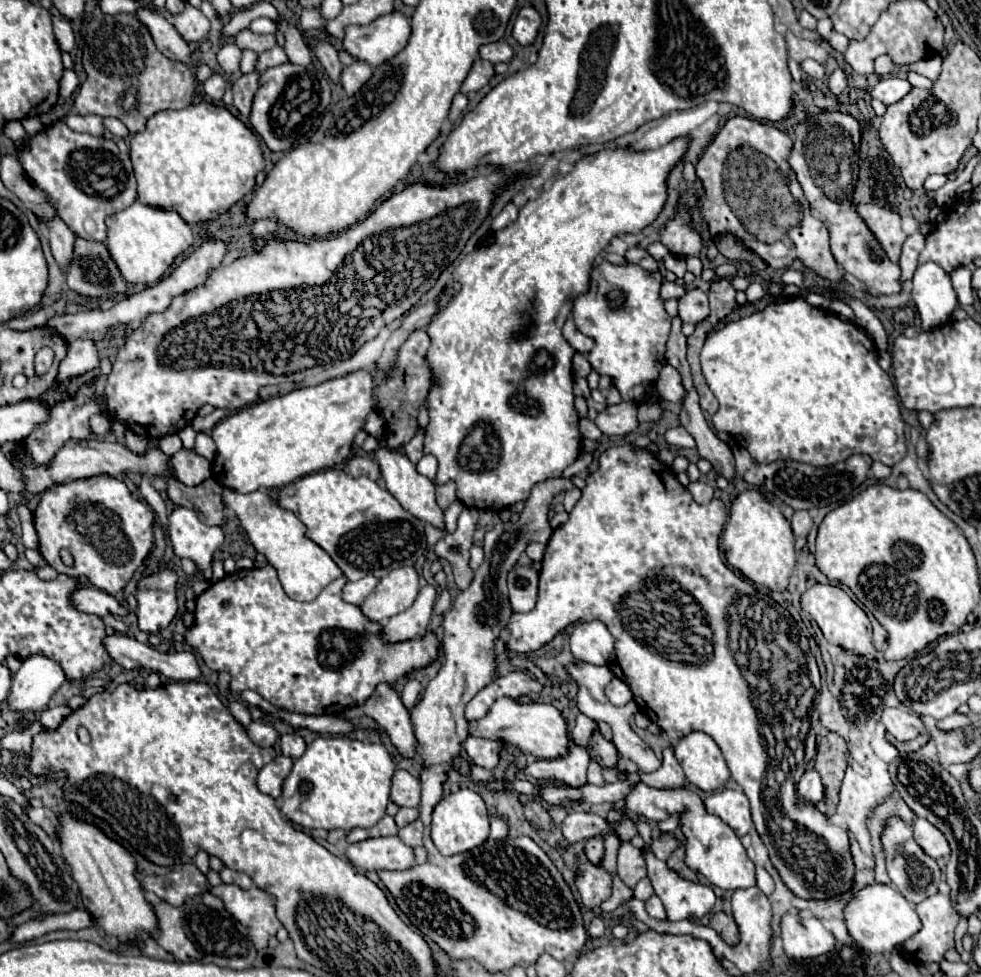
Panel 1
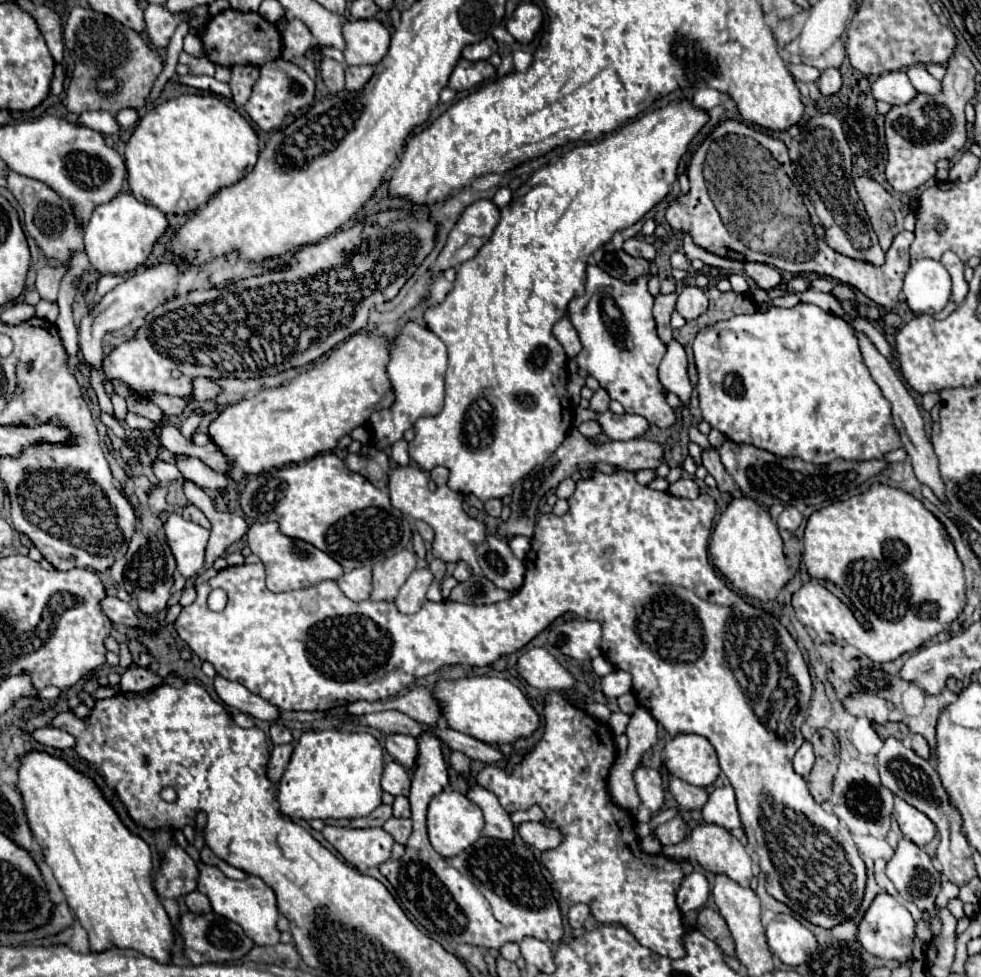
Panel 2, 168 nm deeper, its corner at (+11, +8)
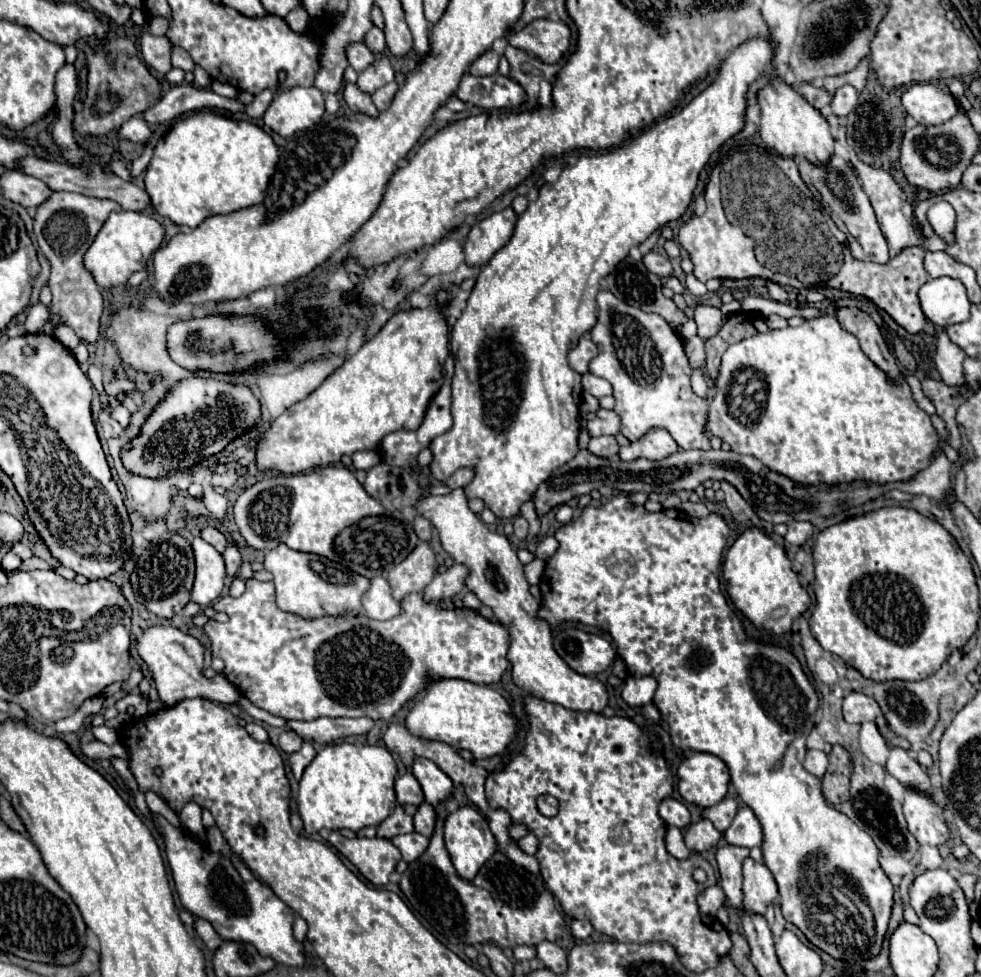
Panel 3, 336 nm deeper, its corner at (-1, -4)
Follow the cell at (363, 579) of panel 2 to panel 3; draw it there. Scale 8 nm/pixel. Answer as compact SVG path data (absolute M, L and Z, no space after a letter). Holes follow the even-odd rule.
M382 576L370 580L368 592L362 596L362 614L374 620L390 620L400 612L400 602L392 598L390 586Z

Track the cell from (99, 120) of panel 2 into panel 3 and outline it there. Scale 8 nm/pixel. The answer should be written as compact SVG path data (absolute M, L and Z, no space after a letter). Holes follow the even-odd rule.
M134 116L132 120L124 122L118 130L118 140L130 140L130 142L146 144L150 140L150 136L152 136L152 130L140 116Z

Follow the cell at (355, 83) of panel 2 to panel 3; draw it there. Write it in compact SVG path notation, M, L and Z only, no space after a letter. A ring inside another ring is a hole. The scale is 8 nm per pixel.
M390 82L390 84L386 84L384 88L378 88L378 90L372 94L374 106L376 106L378 110L386 110L386 108L390 106L392 96L394 96L396 90L398 90L398 84L396 84L396 82Z

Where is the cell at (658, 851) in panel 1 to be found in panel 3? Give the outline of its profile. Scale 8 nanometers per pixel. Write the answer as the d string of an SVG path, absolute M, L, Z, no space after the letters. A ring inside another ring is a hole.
M700 820L700 822L694 822L686 828L684 832L684 842L690 850L694 852L704 852L704 850L710 850L718 844L720 840L720 832L712 826L710 820Z

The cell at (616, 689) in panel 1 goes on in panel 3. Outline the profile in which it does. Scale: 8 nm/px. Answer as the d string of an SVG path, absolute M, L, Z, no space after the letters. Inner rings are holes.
M650 676L644 678L628 678L622 690L622 700L630 706L644 706L652 702L652 696L656 692L656 680Z

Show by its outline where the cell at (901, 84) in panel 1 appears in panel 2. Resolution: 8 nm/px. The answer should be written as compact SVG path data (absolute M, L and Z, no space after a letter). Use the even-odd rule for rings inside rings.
M904 70L898 72L884 72L878 80L872 82L872 92L876 100L884 100L892 106L908 104L918 96L912 82L908 80Z

